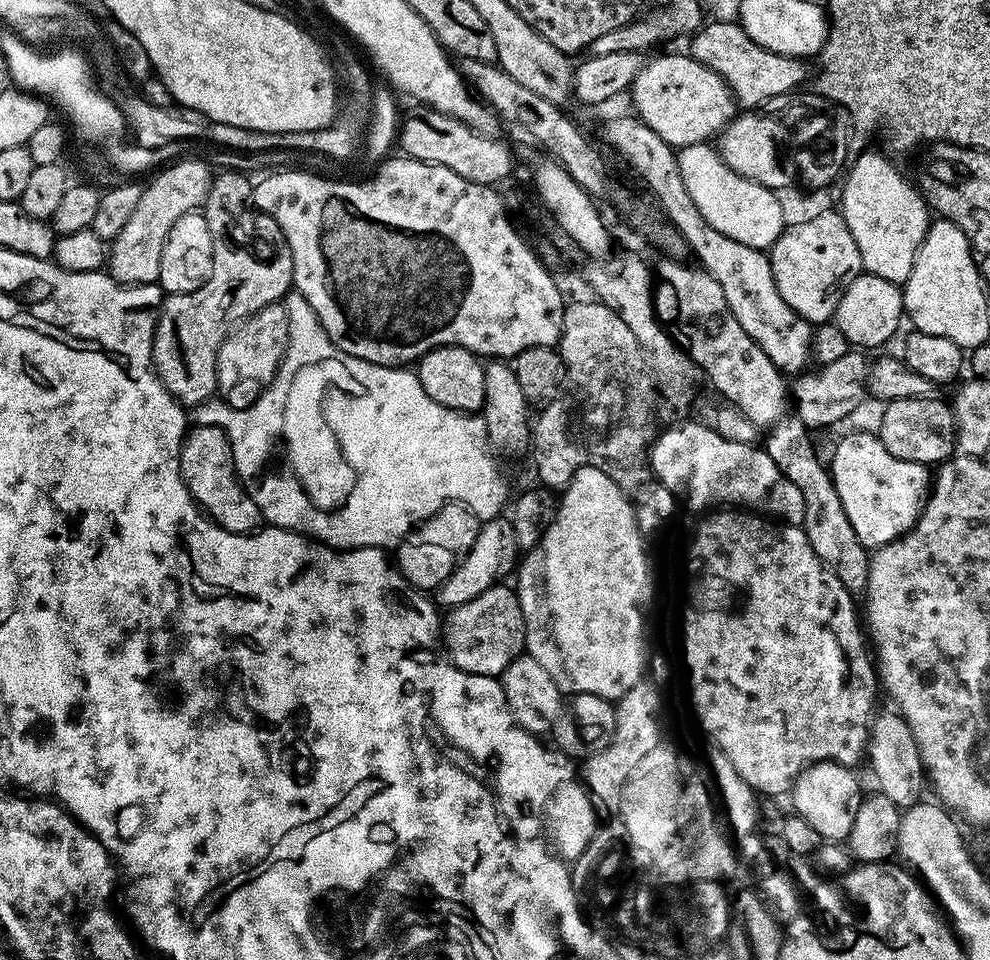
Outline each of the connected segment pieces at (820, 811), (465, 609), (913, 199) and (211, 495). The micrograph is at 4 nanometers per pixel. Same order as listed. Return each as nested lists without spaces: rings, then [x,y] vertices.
[[[823,760],[820,764],[812,764],[805,768],[790,793],[795,815],[810,822],[819,833],[821,841],[847,841],[854,820],[860,809],[862,791],[860,780],[853,769],[846,764],[835,764],[832,760]]]
[[[501,582],[488,588],[478,598],[462,602],[447,613],[442,624],[442,644],[448,647],[451,663],[464,672],[499,677],[526,648],[524,615],[520,600],[511,587]]]
[[[861,151],[860,157],[852,164],[852,169],[843,177],[844,193],[840,196],[839,211],[844,217],[846,226],[850,226],[850,234],[854,234],[854,242],[858,246],[860,267],[867,275],[886,278],[886,282],[903,286],[910,278],[910,270],[914,270],[914,258],[922,246],[928,233],[930,209],[921,193],[883,156],[880,152]]]
[[[209,424],[195,425],[186,433],[180,448],[180,473],[192,499],[215,521],[220,528],[230,533],[252,535],[263,527],[261,508],[254,502],[251,493],[241,485],[232,486],[236,476],[232,444],[220,427]]]

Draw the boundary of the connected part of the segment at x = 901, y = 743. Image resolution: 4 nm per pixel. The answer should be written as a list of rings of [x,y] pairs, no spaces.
[[[892,712],[877,715],[870,741],[870,761],[872,760],[872,772],[880,783],[879,791],[882,795],[890,798],[890,802],[894,802],[897,808],[907,810],[921,803],[923,796],[920,795],[924,792],[924,784],[926,788],[926,773],[913,731],[901,714]]]

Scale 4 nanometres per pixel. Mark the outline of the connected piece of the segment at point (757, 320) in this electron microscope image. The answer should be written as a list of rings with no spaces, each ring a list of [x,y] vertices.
[[[635,115],[614,117],[604,128],[604,140],[614,151],[620,152],[621,158],[648,183],[660,203],[659,211],[686,241],[689,253],[700,259],[697,260],[699,267],[710,273],[718,286],[722,286],[726,306],[730,306],[730,314],[738,318],[738,326],[742,326],[742,330],[746,330],[746,334],[750,334],[750,338],[754,338],[754,342],[766,350],[766,358],[770,358],[770,362],[774,362],[781,372],[803,373],[809,367],[808,360],[810,364],[814,356],[814,328],[794,310],[790,310],[790,306],[786,306],[786,298],[778,294],[769,253],[742,242],[734,242],[734,238],[726,238],[726,234],[714,230],[714,226],[702,218],[698,206],[694,206],[694,198],[690,198],[686,190],[686,182],[682,180],[682,170],[676,161],[677,149],[659,134],[654,134],[654,130],[650,130],[650,126],[646,126]]]

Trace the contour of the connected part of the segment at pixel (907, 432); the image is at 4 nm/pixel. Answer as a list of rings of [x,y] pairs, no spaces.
[[[935,395],[930,398],[902,398],[887,401],[882,428],[878,433],[882,446],[906,462],[939,466],[951,460],[958,448],[956,438],[956,413]]]

